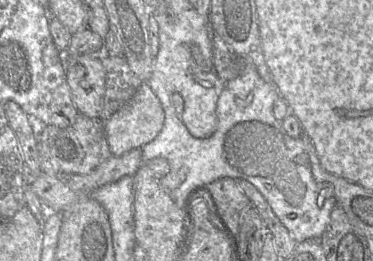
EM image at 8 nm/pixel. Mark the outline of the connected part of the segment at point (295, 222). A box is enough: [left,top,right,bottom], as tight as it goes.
[142,72,336,242]

